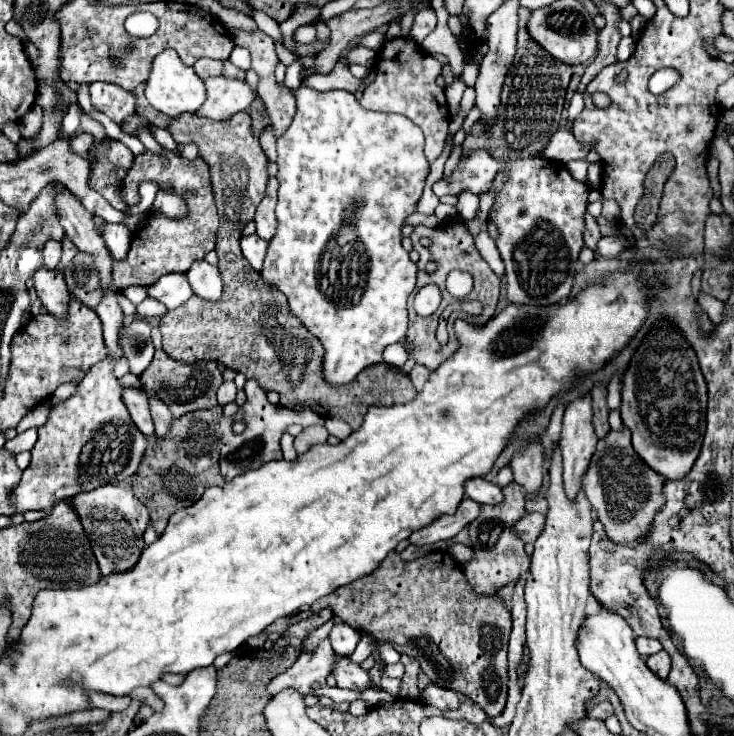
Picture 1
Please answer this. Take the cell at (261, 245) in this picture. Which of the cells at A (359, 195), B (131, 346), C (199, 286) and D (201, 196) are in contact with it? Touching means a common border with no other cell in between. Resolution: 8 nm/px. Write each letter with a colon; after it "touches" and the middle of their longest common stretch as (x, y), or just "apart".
A: touches (265, 256)
B: apart
C: apart
D: apart

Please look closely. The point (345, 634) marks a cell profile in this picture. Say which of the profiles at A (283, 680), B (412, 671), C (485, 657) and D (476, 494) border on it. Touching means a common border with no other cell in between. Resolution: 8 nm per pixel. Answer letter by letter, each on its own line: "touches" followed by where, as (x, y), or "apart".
A: touches (332, 647)
B: apart
C: touches (353, 627)
D: apart

